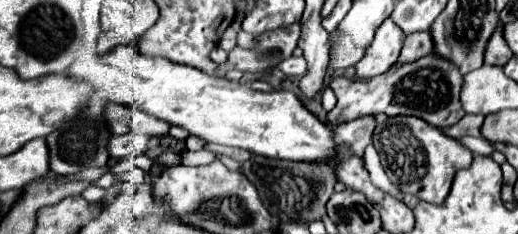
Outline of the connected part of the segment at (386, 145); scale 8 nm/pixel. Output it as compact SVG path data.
M415 116L387 118L387 122L375 128L373 146L377 148L381 166L389 180L403 194L413 194L429 204L443 204L443 200L451 192L455 172L459 168L467 168L473 160L471 150Z

